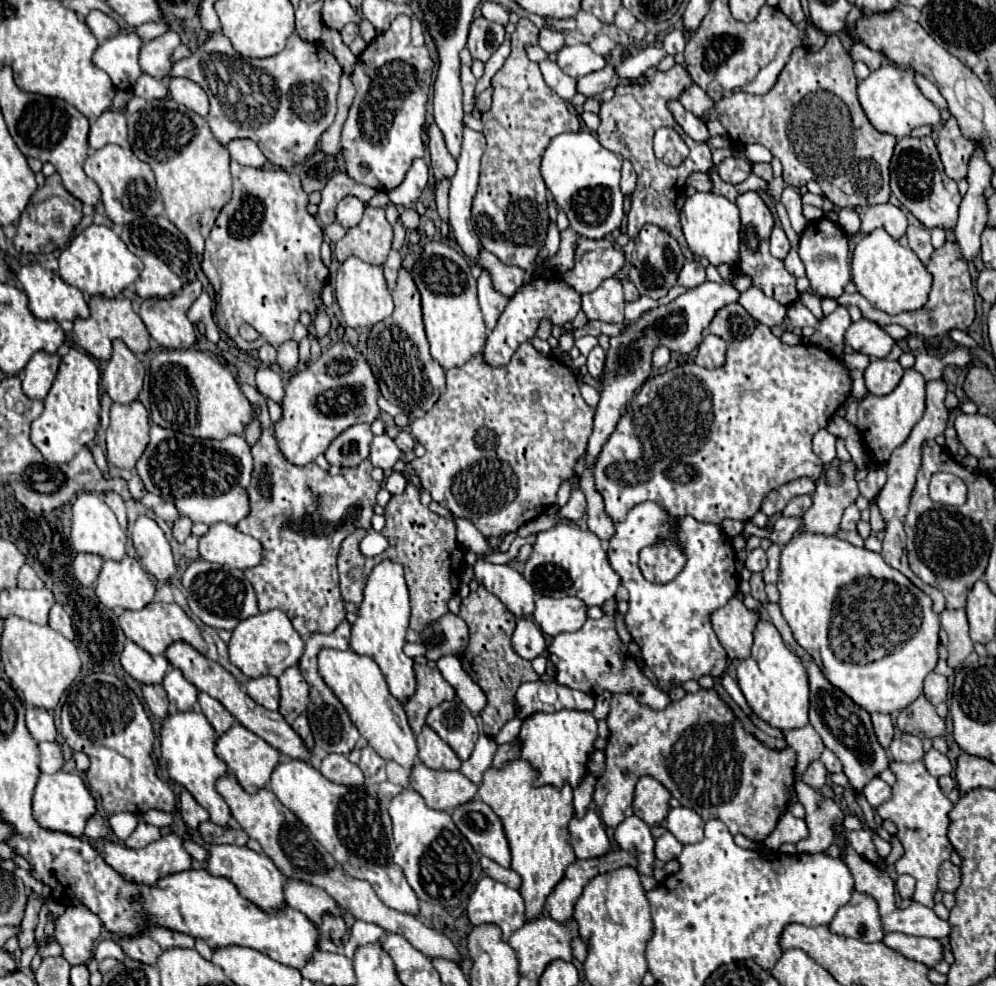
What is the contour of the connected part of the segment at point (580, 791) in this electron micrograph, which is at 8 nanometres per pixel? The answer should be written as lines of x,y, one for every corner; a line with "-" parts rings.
585,774
583,780
577,784
577,788
573,790
573,804
575,804
575,814
581,816
581,812
585,812
585,808
589,808
591,800
593,800
593,788
595,788
595,776
593,774

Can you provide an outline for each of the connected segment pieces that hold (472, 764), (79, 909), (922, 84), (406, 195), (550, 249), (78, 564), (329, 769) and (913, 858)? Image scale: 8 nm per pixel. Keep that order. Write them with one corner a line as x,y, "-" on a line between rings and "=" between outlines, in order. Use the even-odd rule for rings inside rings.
485,734
479,736
477,744
475,744
475,750
471,754
471,758
467,762
461,764
461,772
473,780
475,784
481,784
481,778
483,778
483,772
491,766
493,762
493,756
497,752
497,742
=
69,906
57,918
55,940
63,948
63,958
75,966
93,956
93,942
101,932
101,920
85,906
=
915,74
915,82
917,82
919,88
923,90
923,94
925,94
933,104
937,104
939,110
945,110
945,108
947,108
947,102
945,102
945,98
941,96
941,92
939,92
939,88
937,88
935,84
931,84
927,78
923,78
923,76
919,76
919,74
=
413,160
405,180
387,192
389,200
395,204
395,206
407,206
407,204
413,204
421,192
427,188
427,180
429,180
429,168
423,160
=
551,222
549,228
547,228
547,242
545,242
545,250
549,256
553,256
553,252
557,252
559,248
559,230
557,230
557,224
=
77,554
73,560
73,574
77,578
77,582
81,582
83,586
91,586
103,566
103,558
97,554
=
329,754
321,760
319,772
329,778
335,784
343,784
343,786
361,786
363,784
363,772
357,764
349,762
347,756
341,754
=
891,762
889,770
897,776
893,796
876,810
881,818
891,820
897,826
897,838
903,842
905,848
905,856
895,864
897,874
911,874
917,880
913,900
925,904
927,908
933,908
933,894
937,892
937,870
945,860
949,860
953,852
953,846
947,838
949,812
953,804
941,792
937,778
927,772
923,762

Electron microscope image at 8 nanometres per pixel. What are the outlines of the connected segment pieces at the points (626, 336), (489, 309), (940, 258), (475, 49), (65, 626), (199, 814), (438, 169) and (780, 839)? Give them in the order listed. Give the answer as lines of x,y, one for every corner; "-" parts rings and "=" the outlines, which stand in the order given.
707,280
701,286
687,290
685,294
675,298
671,304
667,304
667,306
661,304
661,306
645,312
635,324
629,324
621,336
611,338
611,348
607,350
607,362
605,362
605,370
601,376
601,400
597,406
595,426
593,426
593,434
589,438
587,456
585,456
585,472
579,478
579,488
587,496
587,526
603,542
609,542
609,538
613,536
615,522
605,512
603,498
595,488
593,466
597,462
597,456
603,450
603,444
609,440
611,432
615,430
615,426
619,422
621,408
625,406
627,400
635,398
637,388
651,376
651,370
653,370
651,350
655,350
657,346
667,346
671,352
677,350
681,354
691,354
701,344
703,328
709,326
715,312
731,302
737,302
737,300
739,300
739,290
731,282
717,284
717,282
=
481,272
477,284
479,284
479,304
481,304
483,318
485,318
485,326
491,330
497,324
497,318
501,316
501,312
509,300
505,296
501,296
493,288
493,284
489,284
489,272
=
945,242
939,250
931,254
931,260
927,264
927,272
933,276
933,288
929,292
929,300
921,310
915,312
903,312
897,316
887,316
883,312
877,312
869,306
869,302
861,294
847,294
849,304
859,306
865,318
875,320
877,324
903,324
911,334
923,336
923,338
943,338
949,330
967,330
971,322
975,320
975,308
973,308
973,288
971,288
971,276
967,272
967,262
961,258
961,252
957,248
957,242
=
479,16
471,24
467,48
471,50
473,58
487,62
491,58
491,54
503,44
503,40
505,40
505,28
=
53,604
51,606
51,612
49,612
49,626
57,632
61,632
65,638
73,640
75,638
75,632
73,632
73,622
71,618
67,616
67,612
63,610
61,604
=
183,790
181,792
181,798
179,798
179,812
181,812
181,818
185,820
185,824
193,830
199,828
199,824
207,822
209,820
209,812
197,804
197,800
187,792
=
431,124
429,128
429,152
431,152
431,172
433,172
433,190
437,190
437,184
441,180
451,180
451,176
457,170
457,162
449,156
445,142
441,140
441,130
=
785,812
781,816
781,820
777,822
777,828
773,830
773,834
767,838
767,846
771,850
777,850
783,842
797,844
799,840
803,840
807,836
809,836
809,830
807,830
805,820
799,820
795,816
791,816
789,812

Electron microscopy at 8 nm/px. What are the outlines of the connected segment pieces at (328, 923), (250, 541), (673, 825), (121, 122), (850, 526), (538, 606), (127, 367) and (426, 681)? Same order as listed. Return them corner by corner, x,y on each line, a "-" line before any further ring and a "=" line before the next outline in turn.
325,914
323,916
323,924
321,924
321,932
325,930
325,934
331,938
331,940
341,940
341,936
345,936
347,928
345,928
345,922
341,916
335,916
335,914
=
221,522
211,526
211,530
199,538
199,554
207,562
247,570
263,560
263,546
253,536
247,536
235,526
=
681,806
669,812
665,826
681,844
697,844
703,838
705,822
697,812
=
121,110
103,112
89,130
89,148
103,148
107,144
117,144
127,148
127,120
=
855,504
847,506
845,514
843,514
843,520
841,520
841,530
843,532
851,532
851,530
857,530
857,522
859,522
859,510
=
541,596
535,602
533,618
541,626
543,634
557,636
561,632
579,630
587,620
587,606
583,600
573,596
559,598
559,600
=
113,340
113,354
101,374
101,384
113,402
131,404
143,386
145,368
141,360
121,342
=
415,664
413,668
415,668
415,678
417,678
417,688
415,688
415,694
411,696
411,700
405,700
403,706
405,706
413,732
419,734
429,710
445,700
453,700
455,690
441,676
441,672
437,668
429,668
429,666
421,666
421,664

